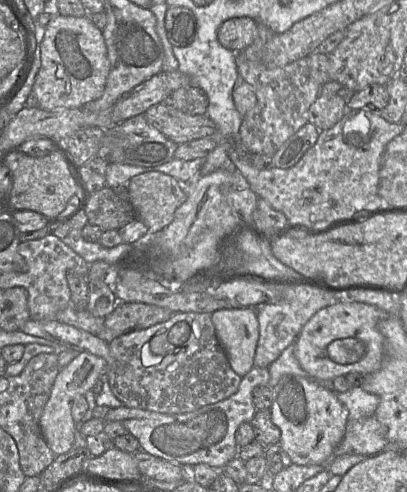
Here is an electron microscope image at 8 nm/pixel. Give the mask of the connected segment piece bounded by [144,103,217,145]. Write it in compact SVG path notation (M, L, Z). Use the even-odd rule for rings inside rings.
M159 103L144 115L152 126L178 145L204 137L216 138L217 126L207 114L191 115Z

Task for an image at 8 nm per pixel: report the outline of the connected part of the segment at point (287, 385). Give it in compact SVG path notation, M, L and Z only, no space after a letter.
M284 375L272 388L271 420L280 429L280 446L298 465L326 465L344 437L349 411L336 394L304 377Z

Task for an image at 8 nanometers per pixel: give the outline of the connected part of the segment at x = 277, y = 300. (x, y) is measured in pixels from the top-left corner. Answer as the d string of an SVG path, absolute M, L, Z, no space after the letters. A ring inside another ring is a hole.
M266 282L273 292L273 301L256 308L259 339L254 356L254 367L268 367L295 342L303 326L319 310L337 302L335 293L319 287L296 282Z

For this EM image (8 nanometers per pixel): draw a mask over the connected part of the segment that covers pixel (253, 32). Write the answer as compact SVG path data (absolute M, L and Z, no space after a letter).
M250 17L231 18L220 25L217 35L223 47L240 53L257 38L257 22Z

